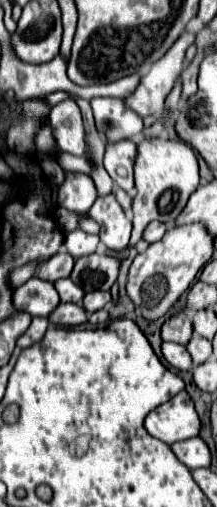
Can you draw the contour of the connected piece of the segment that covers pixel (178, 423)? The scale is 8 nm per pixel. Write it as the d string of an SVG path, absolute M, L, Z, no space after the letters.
M187 391L177 393L171 401L159 405L145 419L145 429L167 445L199 435L199 415Z

